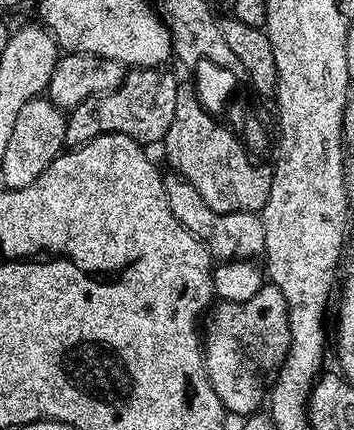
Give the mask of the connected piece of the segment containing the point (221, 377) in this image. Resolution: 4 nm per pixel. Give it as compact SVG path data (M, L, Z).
M264 283L254 296L240 303L220 303L213 306L204 323L203 359L209 383L227 414L255 414L266 397L264 375L277 372L287 355L291 341L287 302L274 284Z

